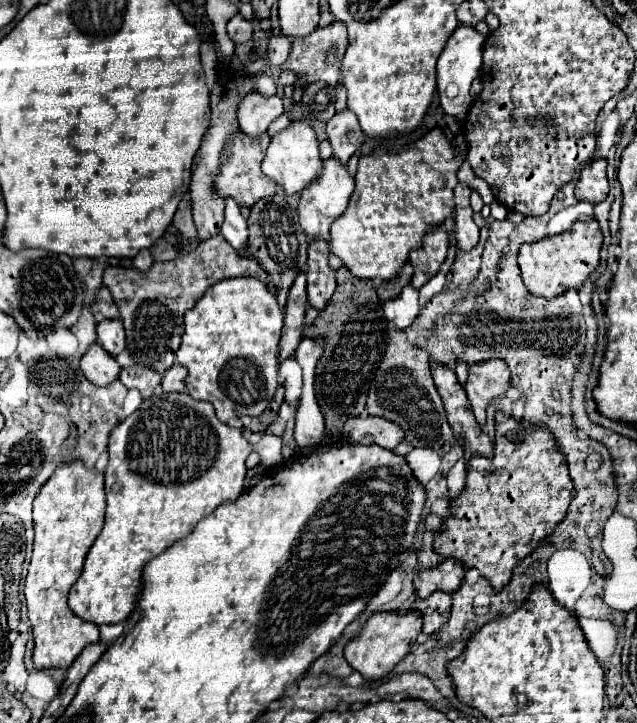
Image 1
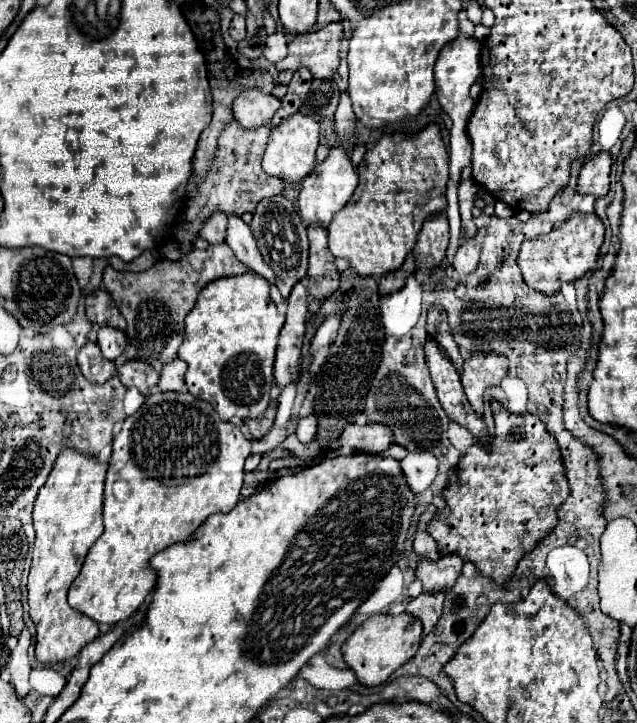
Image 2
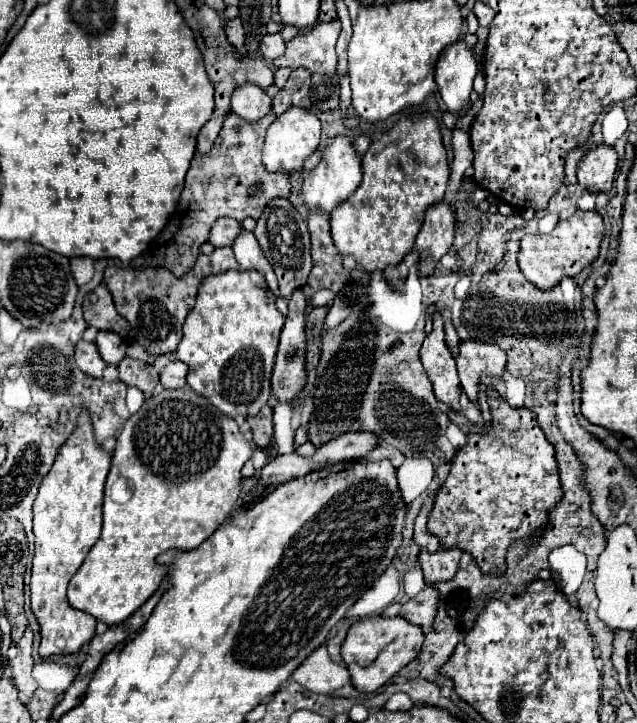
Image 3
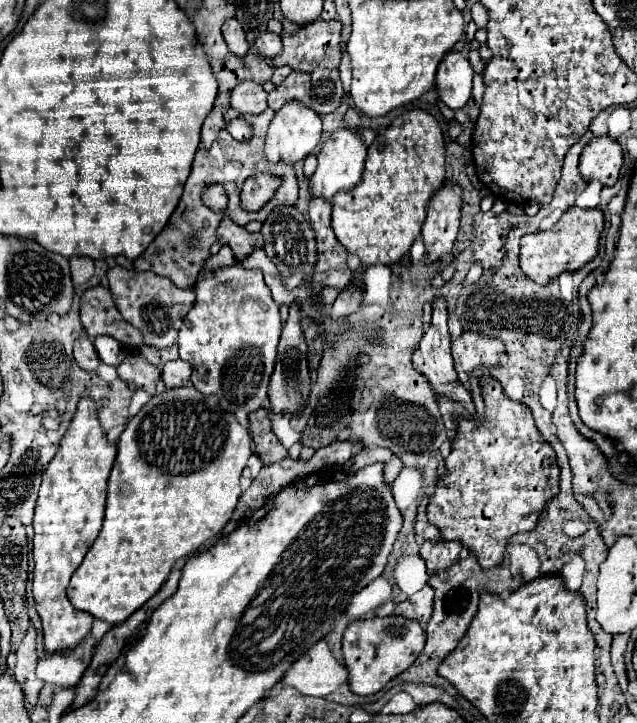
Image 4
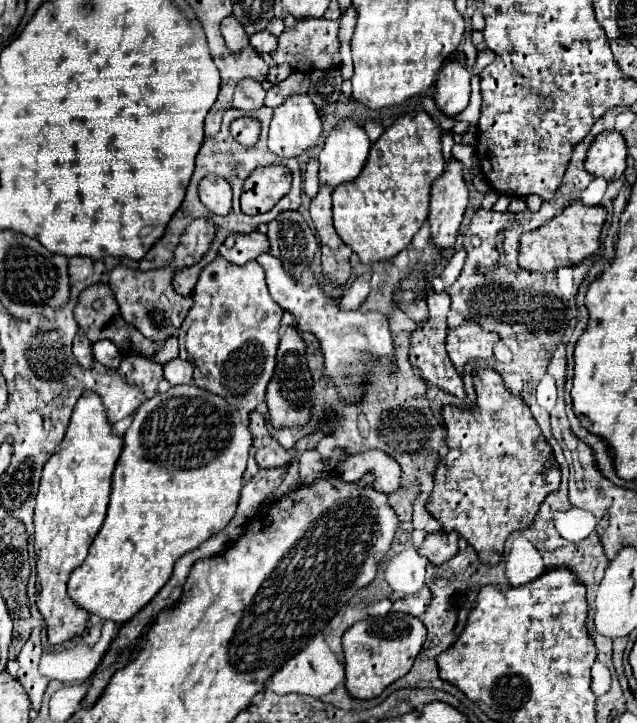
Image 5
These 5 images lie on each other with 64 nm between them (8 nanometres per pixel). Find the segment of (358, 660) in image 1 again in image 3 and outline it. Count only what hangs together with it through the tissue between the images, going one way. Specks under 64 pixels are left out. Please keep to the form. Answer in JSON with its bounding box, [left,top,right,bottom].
[342,616,424,692]

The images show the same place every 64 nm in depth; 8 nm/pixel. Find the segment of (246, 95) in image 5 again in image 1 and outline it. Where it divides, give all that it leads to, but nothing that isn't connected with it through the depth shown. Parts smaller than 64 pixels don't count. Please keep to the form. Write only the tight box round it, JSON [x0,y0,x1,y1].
[238,92,284,136]

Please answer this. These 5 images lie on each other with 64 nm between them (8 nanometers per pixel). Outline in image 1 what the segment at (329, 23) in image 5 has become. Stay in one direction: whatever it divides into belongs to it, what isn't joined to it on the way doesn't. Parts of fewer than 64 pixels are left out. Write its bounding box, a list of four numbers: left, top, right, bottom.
[282,22,346,86]

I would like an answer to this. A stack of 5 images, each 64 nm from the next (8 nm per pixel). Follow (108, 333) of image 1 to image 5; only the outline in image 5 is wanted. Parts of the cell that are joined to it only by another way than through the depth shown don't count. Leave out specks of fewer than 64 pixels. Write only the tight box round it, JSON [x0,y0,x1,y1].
[92,340,122,368]

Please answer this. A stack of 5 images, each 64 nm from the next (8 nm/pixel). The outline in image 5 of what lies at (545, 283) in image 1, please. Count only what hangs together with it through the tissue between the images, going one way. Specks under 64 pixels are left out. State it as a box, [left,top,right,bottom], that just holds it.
[518,202,606,276]

